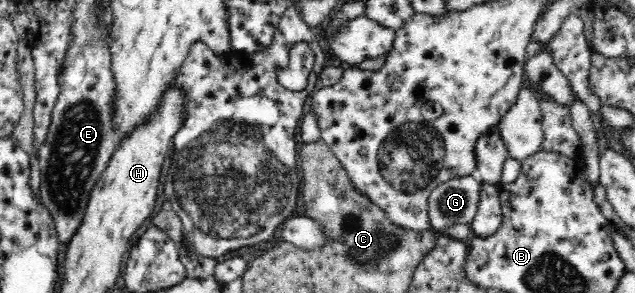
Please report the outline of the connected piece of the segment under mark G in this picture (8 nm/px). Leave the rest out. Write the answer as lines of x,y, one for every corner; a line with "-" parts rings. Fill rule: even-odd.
471,174
453,178
432,190
428,200
432,227
444,231
455,223
469,225
476,216
484,183

